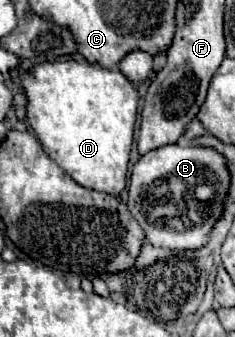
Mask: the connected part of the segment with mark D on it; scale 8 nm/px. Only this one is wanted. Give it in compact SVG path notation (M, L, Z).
M79 60L43 62L21 76L27 96L27 122L35 130L43 150L83 188L119 196L127 182L129 150L133 144L133 128L137 118L139 94L133 84L119 72L101 66L91 66Z

